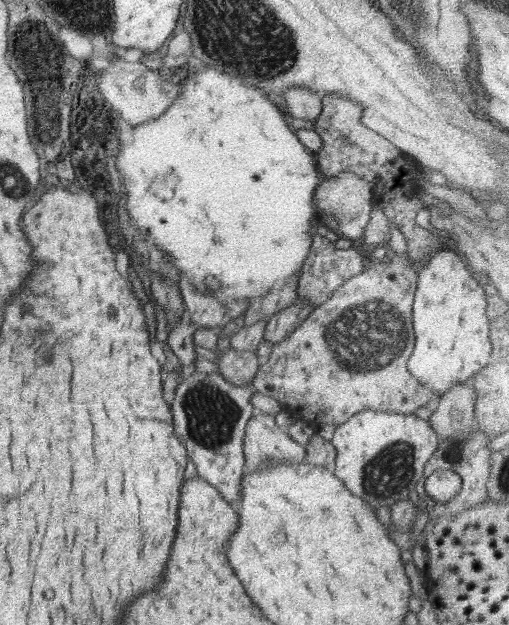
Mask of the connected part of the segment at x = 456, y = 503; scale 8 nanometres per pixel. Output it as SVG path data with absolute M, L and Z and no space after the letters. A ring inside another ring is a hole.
M474 426L474 430L471 433L459 433L456 436L456 441L451 442L448 451L444 453L444 460L453 464L454 471L460 475L461 488L455 497L447 502L434 501L426 492L422 491L426 479L422 481L423 479L420 478L415 484L414 490L418 493L419 499L424 503L425 510L428 511L428 522L426 525L436 516L453 517L457 513L464 512L464 510L468 510L478 504L487 503L486 481L488 481L488 474L490 474L489 456L491 453L487 446L487 435L483 430Z

